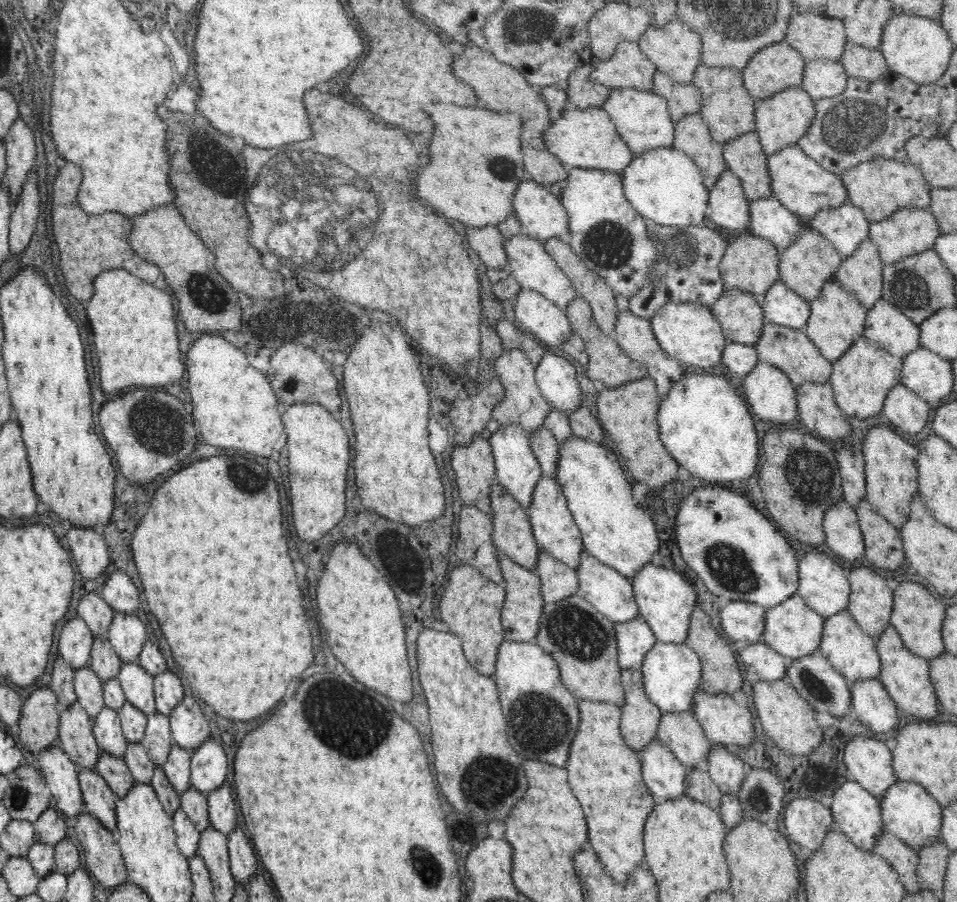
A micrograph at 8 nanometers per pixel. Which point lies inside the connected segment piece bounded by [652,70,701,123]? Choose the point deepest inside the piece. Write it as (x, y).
(683, 98)

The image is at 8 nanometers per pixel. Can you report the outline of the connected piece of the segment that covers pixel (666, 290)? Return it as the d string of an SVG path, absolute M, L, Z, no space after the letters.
M646 220L648 239L656 248L656 260L652 260L650 280L628 298L629 310L635 315L649 319L658 308L668 302L690 302L712 306L713 302L726 291L719 265L727 248L724 236L716 228L708 228L703 223L688 224L684 228L654 224Z

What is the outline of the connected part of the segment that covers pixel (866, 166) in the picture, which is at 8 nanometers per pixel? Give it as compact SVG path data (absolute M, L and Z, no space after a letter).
M870 158L842 170L840 178L846 187L848 201L861 208L869 222L884 220L898 208L929 209L932 186L920 169L910 162L897 161L896 158Z

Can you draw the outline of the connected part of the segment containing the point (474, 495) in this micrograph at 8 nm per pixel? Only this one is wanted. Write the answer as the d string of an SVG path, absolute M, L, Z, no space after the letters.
M474 434L474 440L470 446L455 446L451 453L452 468L456 475L460 498L465 504L473 505L486 514L492 515L492 505L490 505L490 486L495 482L496 469L492 456L492 447L489 446L489 439L484 439L482 434Z

